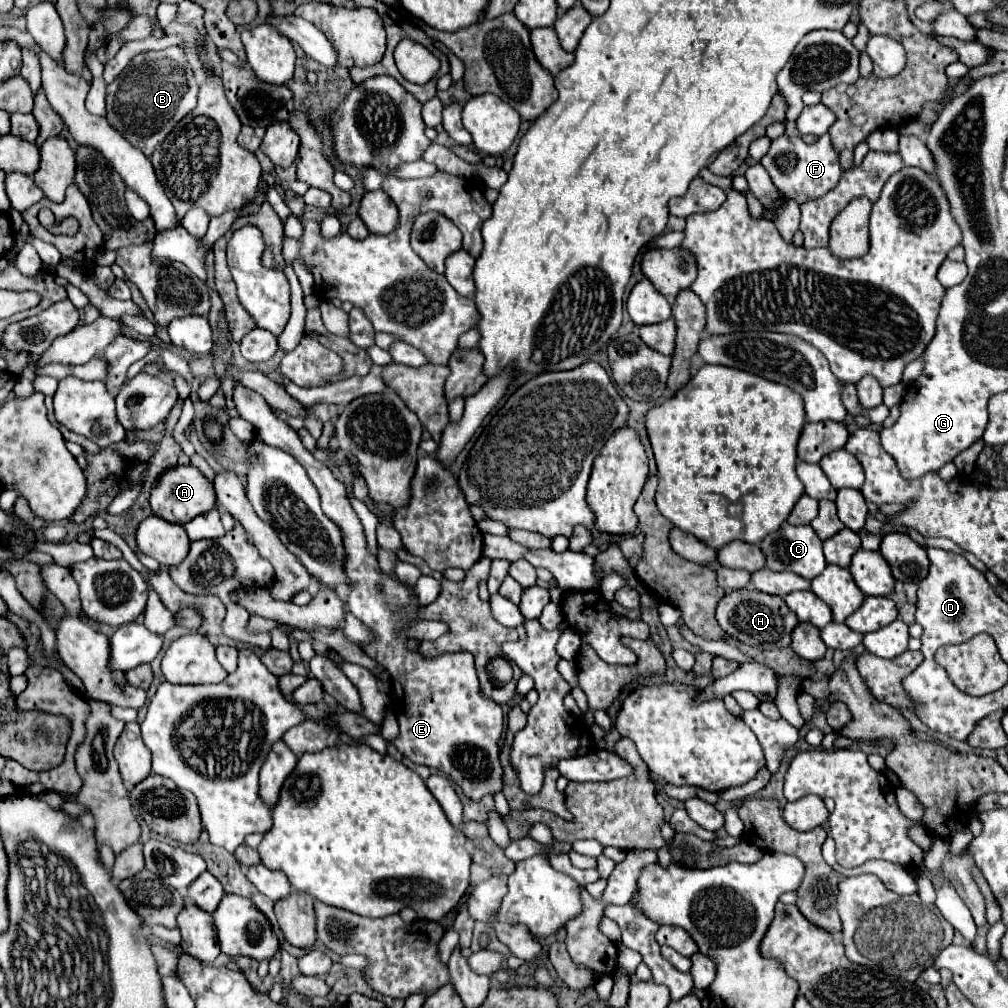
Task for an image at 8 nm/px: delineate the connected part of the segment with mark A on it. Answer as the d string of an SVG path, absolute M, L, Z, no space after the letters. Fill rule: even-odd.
M177 464L177 466L169 468L167 472L163 472L159 476L159 480L153 484L149 502L151 502L151 510L155 516L159 516L171 524L185 524L199 514L211 512L217 504L217 496L215 496L215 488L213 488L211 480L205 478L199 468L195 468L193 464L185 464L185 466Z

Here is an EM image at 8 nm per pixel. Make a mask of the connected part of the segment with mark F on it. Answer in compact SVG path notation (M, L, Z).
M823 134L815 144L805 144L799 136L779 136L771 142L769 152L761 160L763 168L769 172L773 184L787 194L787 198L795 198L799 204L809 198L819 198L827 194L841 178L843 168L839 162L839 154L831 142L829 134Z

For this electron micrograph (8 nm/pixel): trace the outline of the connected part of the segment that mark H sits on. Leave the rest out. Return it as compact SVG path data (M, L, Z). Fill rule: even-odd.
M751 586L725 594L717 604L717 622L727 636L755 648L775 650L791 644L791 630L797 626L797 616L787 608L783 598L759 592Z

